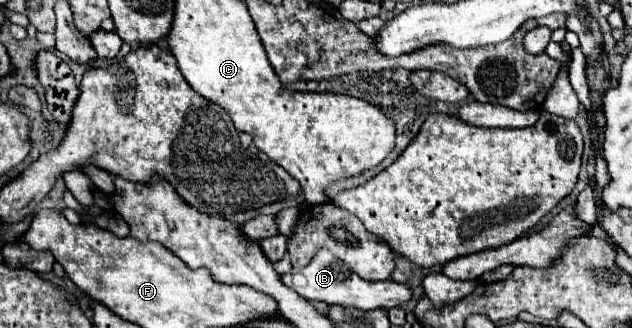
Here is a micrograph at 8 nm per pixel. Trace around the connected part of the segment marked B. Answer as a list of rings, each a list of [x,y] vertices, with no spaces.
[[[319,248],[311,262],[303,266],[301,270],[293,274],[281,274],[281,280],[285,286],[293,288],[297,294],[301,294],[307,300],[321,300],[327,304],[341,304],[341,306],[353,306],[359,310],[375,310],[375,308],[393,308],[411,298],[411,290],[405,284],[397,284],[391,280],[385,282],[367,282],[359,278],[343,260],[335,258],[327,248]]]

